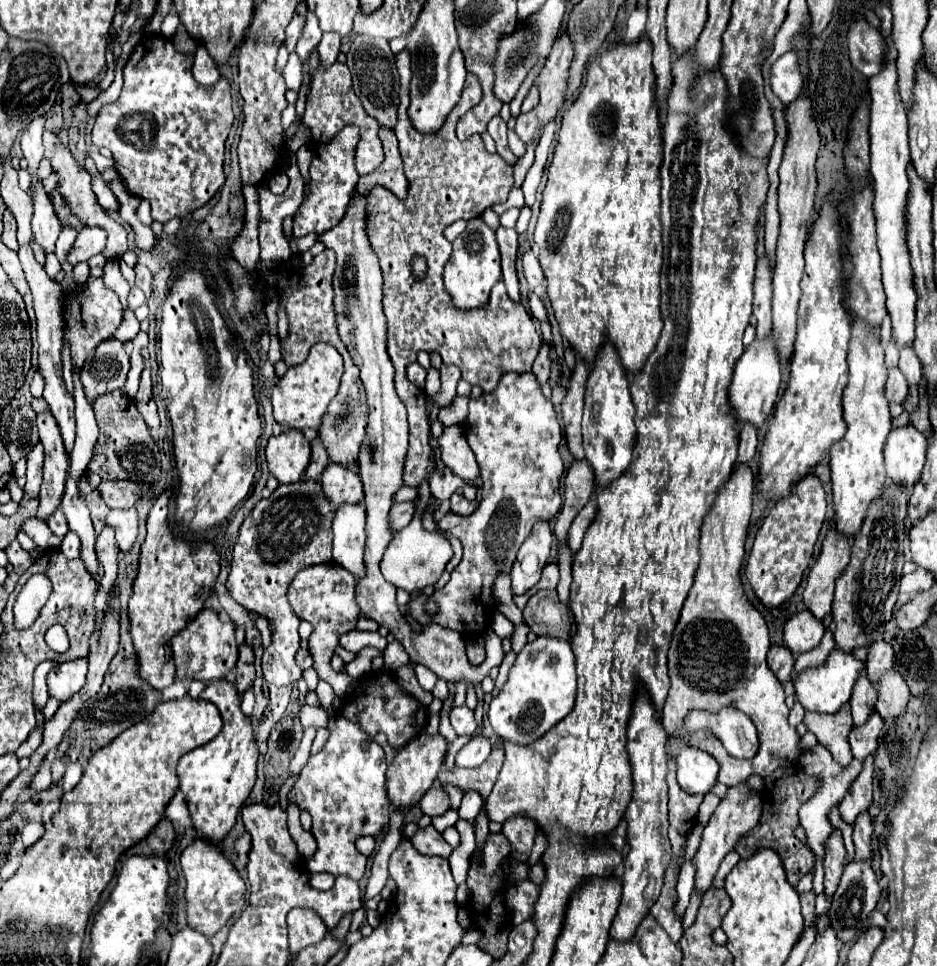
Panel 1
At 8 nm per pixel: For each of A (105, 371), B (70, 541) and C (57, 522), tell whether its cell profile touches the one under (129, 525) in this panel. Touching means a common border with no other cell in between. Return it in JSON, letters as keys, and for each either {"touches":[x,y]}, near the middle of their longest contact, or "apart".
{"A":"apart","B":"apart","C":"apart"}

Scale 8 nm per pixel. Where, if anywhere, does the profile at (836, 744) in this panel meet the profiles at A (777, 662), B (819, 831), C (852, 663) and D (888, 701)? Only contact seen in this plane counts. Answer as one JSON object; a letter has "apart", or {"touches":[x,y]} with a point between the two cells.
{"A":"apart","B":{"touches":[832,755]},"C":{"touches":[825,712]},"D":"apart"}

